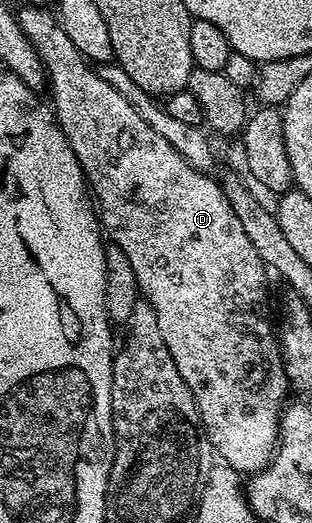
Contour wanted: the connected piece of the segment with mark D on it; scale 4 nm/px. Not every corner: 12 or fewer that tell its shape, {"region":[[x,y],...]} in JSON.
{"region":[[20,19],[100,226],[213,452],[264,470],[290,392],[223,186]]}

